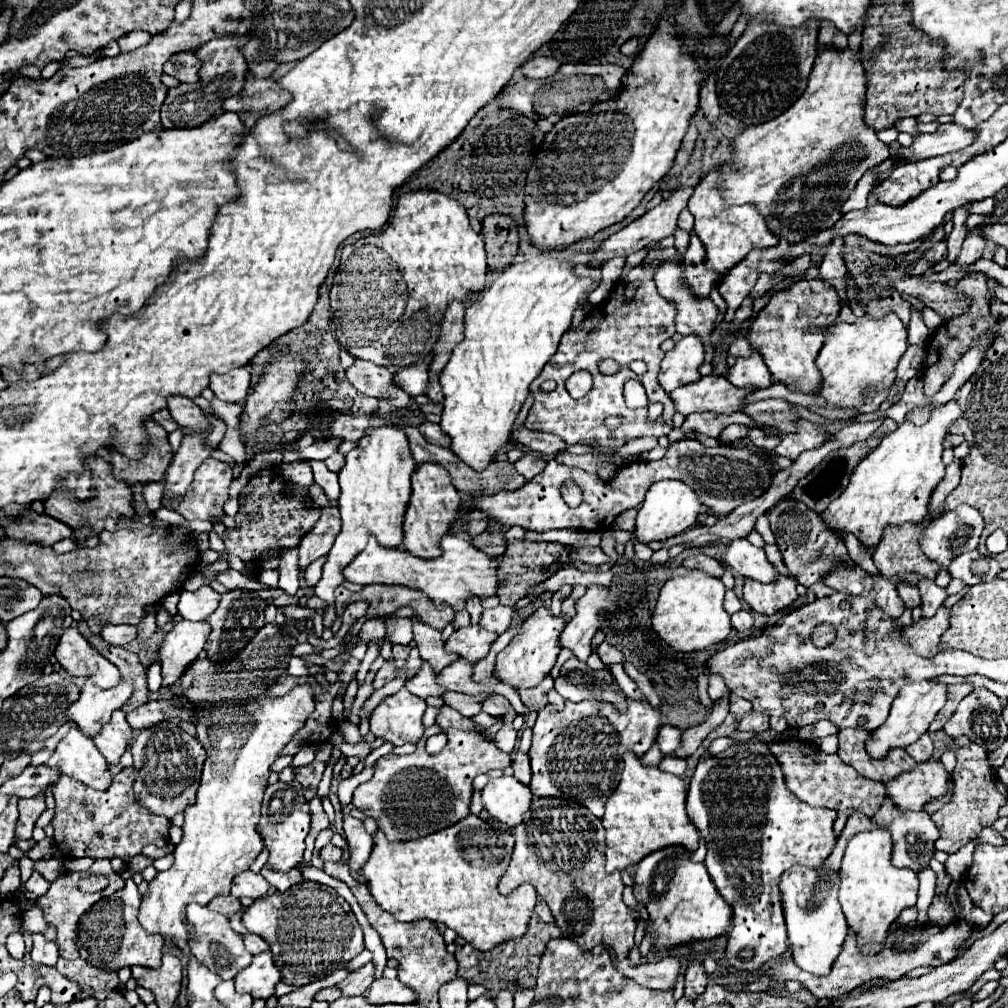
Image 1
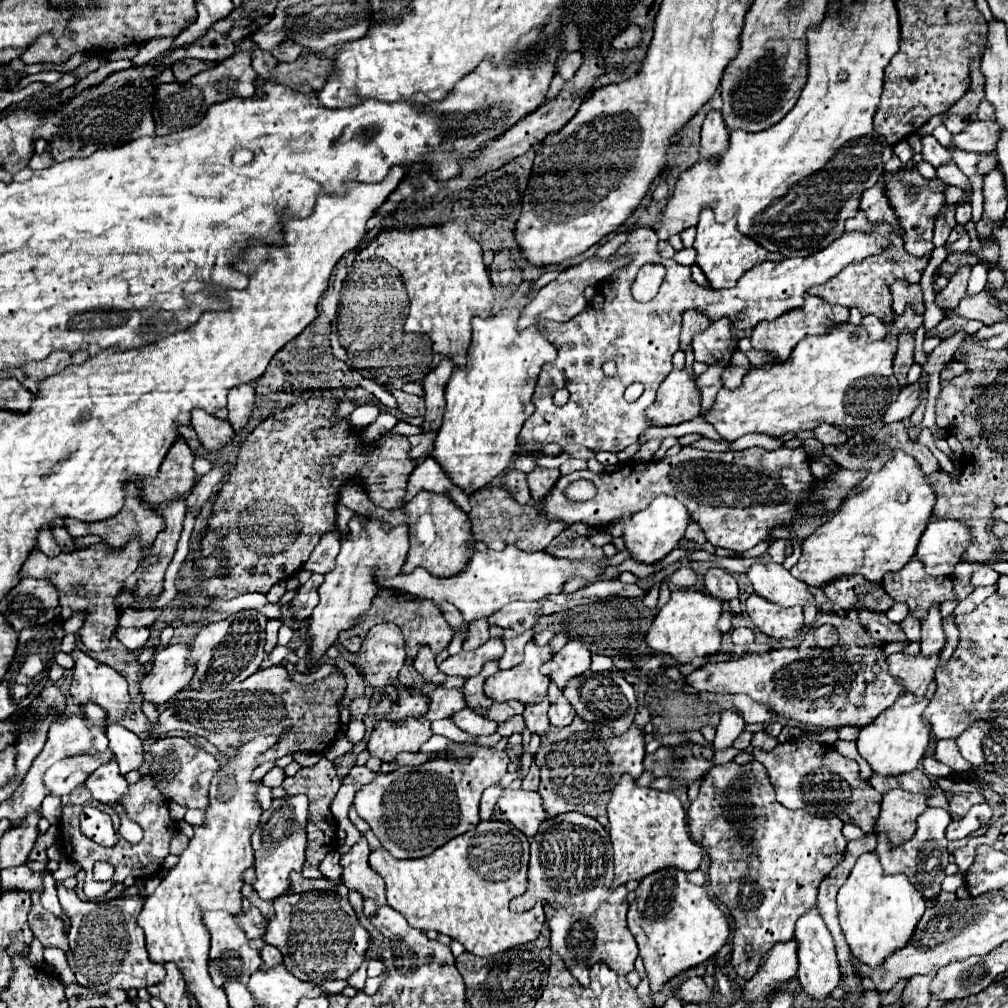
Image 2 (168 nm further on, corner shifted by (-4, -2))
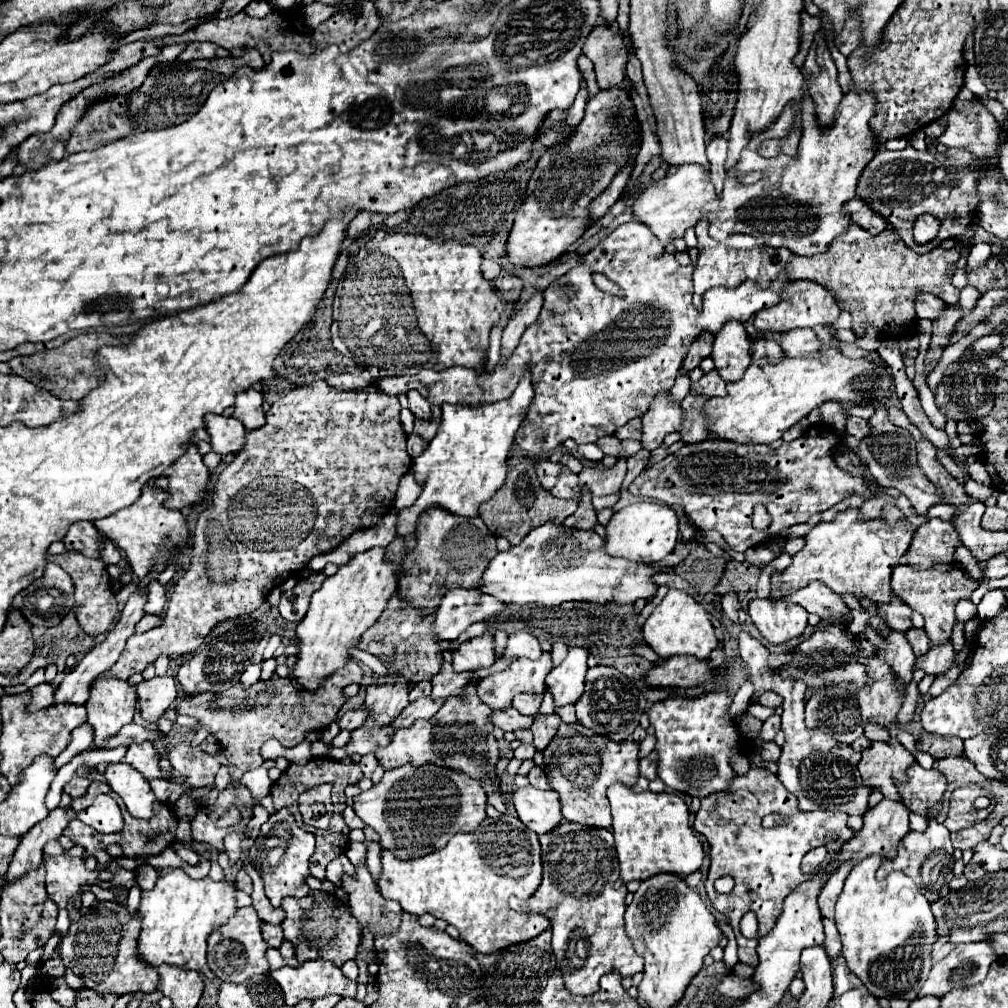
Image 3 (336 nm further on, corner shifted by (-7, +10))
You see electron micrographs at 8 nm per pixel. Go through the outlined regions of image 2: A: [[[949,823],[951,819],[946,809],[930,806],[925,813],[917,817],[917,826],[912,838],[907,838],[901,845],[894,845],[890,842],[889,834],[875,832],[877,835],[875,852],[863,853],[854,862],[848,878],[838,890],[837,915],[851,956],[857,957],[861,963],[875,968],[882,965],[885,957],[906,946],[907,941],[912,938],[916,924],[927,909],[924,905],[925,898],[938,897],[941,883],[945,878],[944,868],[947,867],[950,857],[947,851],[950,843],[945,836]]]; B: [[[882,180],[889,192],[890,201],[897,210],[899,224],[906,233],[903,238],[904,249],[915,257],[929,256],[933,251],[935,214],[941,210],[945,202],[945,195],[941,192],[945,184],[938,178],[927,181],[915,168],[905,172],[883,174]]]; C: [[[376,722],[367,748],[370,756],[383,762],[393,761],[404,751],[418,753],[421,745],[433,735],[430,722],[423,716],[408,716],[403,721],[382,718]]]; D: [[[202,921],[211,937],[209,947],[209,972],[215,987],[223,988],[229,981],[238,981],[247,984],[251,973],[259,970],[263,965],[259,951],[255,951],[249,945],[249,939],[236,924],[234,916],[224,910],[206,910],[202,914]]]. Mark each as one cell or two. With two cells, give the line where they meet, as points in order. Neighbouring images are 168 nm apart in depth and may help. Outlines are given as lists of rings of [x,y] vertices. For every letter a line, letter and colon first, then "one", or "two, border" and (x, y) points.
A: two, border (874, 852), (877, 854), (879, 863), (885, 873), (903, 873), (925, 897)
B: one
C: one
D: one

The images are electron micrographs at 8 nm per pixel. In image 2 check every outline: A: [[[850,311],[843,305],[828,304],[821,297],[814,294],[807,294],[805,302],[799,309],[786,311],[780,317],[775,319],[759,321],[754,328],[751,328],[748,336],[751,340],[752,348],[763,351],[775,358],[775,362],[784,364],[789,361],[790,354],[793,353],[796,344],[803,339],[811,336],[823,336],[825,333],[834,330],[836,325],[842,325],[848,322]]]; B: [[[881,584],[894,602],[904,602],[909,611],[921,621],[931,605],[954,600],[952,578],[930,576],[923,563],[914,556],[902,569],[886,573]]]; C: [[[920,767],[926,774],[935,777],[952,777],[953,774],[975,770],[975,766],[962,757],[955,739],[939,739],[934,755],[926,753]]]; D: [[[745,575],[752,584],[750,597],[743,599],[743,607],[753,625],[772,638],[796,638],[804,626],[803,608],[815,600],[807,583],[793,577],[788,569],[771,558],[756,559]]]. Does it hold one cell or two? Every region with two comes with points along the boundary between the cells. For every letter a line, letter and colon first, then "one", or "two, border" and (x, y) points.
A: one
B: one
C: two, border (933, 755), (945, 764), (952, 774)
D: two, border (751, 591), (755, 591), (767, 600), (774, 601), (783, 606), (799, 604), (803, 607)

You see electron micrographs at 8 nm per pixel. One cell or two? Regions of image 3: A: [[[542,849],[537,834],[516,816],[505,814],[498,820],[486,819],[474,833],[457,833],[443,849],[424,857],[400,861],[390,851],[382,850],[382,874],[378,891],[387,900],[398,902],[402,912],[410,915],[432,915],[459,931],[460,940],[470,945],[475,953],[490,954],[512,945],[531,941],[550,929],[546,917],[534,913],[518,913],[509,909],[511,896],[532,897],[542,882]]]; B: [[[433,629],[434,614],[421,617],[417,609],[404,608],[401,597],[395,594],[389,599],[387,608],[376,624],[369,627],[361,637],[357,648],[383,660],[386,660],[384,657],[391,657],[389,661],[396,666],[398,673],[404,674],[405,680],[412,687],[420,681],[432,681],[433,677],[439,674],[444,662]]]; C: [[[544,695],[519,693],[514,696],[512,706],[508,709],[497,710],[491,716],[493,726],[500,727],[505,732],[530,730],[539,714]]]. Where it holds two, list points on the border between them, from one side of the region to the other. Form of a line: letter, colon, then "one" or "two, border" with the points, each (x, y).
A: one
B: one
C: two, border (512, 707), (522, 714), (534, 717)

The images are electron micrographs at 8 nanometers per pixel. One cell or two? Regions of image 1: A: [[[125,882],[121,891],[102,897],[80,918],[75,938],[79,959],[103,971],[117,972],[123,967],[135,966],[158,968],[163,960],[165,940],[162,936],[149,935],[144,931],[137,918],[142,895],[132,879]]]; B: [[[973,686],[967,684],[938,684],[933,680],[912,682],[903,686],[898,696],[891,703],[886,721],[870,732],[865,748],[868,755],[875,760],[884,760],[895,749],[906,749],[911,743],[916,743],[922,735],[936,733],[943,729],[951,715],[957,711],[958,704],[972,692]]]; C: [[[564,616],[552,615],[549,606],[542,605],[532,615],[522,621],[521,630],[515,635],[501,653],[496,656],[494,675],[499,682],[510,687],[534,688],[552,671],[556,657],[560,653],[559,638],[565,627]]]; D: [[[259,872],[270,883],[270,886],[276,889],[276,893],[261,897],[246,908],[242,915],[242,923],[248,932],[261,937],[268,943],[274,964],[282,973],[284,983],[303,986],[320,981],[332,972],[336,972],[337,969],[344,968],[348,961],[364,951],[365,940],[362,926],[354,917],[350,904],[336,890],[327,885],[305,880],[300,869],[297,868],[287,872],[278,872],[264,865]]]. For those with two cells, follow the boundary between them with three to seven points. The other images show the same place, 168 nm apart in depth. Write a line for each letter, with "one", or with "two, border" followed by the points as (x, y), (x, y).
A: one
B: two, border (947, 686), (946, 700), (929, 724), (929, 731)
C: one
D: two, border (304, 879), (301, 883), (293, 885), (289, 889), (276, 891)

